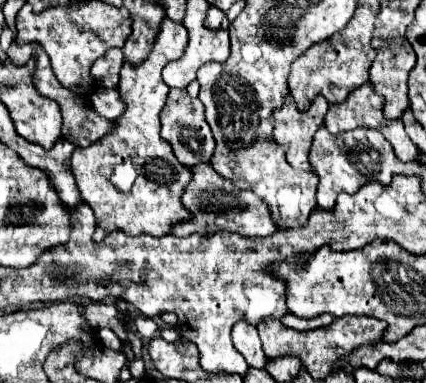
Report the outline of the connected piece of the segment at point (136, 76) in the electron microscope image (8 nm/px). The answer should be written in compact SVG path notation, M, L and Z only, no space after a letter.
M164 18L148 58L138 66L124 62L120 70L118 90L128 108L122 118L116 120L112 134L88 148L76 148L72 154L70 168L80 198L96 216L96 232L92 236L94 242L102 242L102 238L114 230L122 230L130 236L166 236L174 222L190 218L186 208L180 204L182 190L186 182L190 182L190 172L174 158L170 144L162 140L158 120L170 92L162 80L162 68L168 62L178 60L184 54L186 44L188 30L182 26L182 22Z

